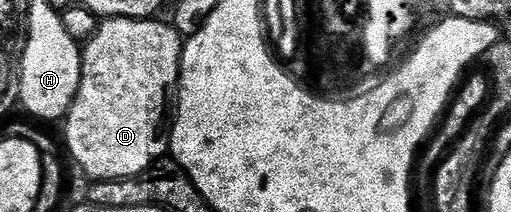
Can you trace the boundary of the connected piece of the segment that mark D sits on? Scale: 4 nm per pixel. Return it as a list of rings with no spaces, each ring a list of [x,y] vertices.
[[[122,16],[105,18],[100,21],[97,33],[83,44],[81,53],[81,81],[79,90],[75,94],[73,104],[69,108],[69,115],[64,117],[65,124],[65,144],[69,147],[69,152],[73,155],[73,164],[85,171],[90,181],[118,180],[119,178],[131,178],[139,176],[143,170],[147,170],[157,160],[162,159],[171,148],[171,132],[167,127],[167,117],[171,112],[171,94],[176,93],[177,85],[181,79],[181,49],[183,47],[183,37],[172,23],[160,24],[160,19],[150,18],[148,20],[128,20]]]

